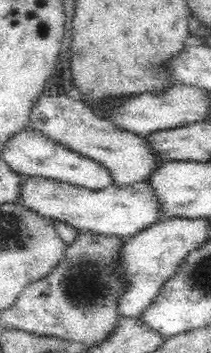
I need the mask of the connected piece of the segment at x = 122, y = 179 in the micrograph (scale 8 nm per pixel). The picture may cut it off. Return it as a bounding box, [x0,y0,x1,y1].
[28,94,168,186]

